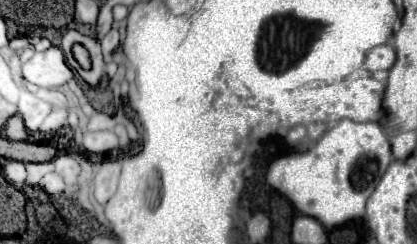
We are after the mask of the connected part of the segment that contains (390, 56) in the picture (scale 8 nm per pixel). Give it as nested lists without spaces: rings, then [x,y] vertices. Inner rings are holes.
[[[379,45],[379,47],[375,47],[375,49],[371,49],[369,53],[367,53],[367,59],[365,59],[365,69],[367,71],[379,71],[379,69],[383,69],[383,71],[387,71],[391,65],[395,63],[395,49],[393,49],[393,45]]]

